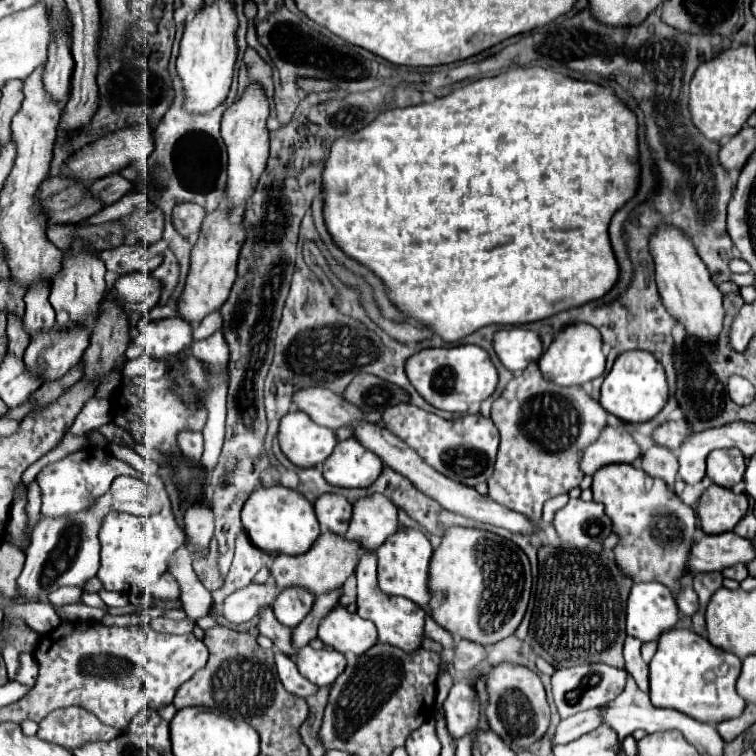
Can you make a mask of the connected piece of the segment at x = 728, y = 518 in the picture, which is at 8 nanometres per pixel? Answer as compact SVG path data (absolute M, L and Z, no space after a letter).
M711 485L701 495L697 513L705 533L727 533L745 517L747 513L747 495L733 493L731 489Z

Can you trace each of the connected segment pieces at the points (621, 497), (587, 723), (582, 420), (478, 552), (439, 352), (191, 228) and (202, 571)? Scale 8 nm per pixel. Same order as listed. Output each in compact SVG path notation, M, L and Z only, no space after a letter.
M617 463L601 467L593 475L593 501L603 503L607 517L613 521L613 531L619 535L619 541L613 549L613 559L617 559L619 569L629 573L635 583L657 581L669 587L673 593L681 589L681 579L685 577L685 561L689 561L689 545L695 541L695 511L681 503L681 499L661 481L659 477L649 477L641 467L629 463Z
M589 709L589 711L581 711L573 717L567 717L559 723L555 737L553 737L553 745L559 743L569 743L593 729L597 729L601 725L601 709Z
M533 363L521 375L513 377L501 397L493 401L491 419L501 433L501 445L497 453L495 473L487 481L489 497L511 511L525 515L531 521L541 521L541 509L547 499L569 493L569 489L581 483L581 453L589 443L597 441L601 429L607 425L607 411L581 387L559 387L553 385L553 381L545 381L537 363Z
M449 527L441 539L441 545L433 551L429 569L429 587L433 589L433 597L429 601L431 617L453 637L479 645L491 645L515 633L529 603L531 567L527 555L513 541L503 539L491 531Z
M477 345L423 349L405 361L405 373L429 405L451 413L478 414L481 401L497 387L497 369L487 351Z
M181 203L181 205L175 205L173 209L173 227L177 229L179 235L189 237L201 229L203 217L205 217L205 209L201 209L201 205Z
M215 539L211 541L211 553L209 553L209 557L193 561L193 571L195 571L195 575L199 577L199 581L209 591L215 591L215 589L219 589L223 585L223 577L221 577L221 573L217 569L217 543L215 543Z

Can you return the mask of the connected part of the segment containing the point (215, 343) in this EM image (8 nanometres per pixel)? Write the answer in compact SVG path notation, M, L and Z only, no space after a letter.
M217 329L211 337L207 339L201 339L201 341L195 341L191 345L191 353L195 357L199 357L201 361L207 363L207 367L213 371L213 373L219 373L225 363L229 361L229 347L225 345L225 337L221 333L221 329Z

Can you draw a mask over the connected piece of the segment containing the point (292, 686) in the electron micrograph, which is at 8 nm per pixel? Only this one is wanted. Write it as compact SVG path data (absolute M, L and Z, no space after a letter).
M275 653L275 661L277 661L277 669L279 669L279 679L281 679L281 683L283 683L283 687L289 691L289 693L293 693L293 695L297 695L297 697L309 697L309 695L313 695L313 693L317 693L317 685L313 685L311 681L307 681L299 671L297 671L297 665L295 665L295 661L291 659L291 657L287 657L287 655L283 655L283 653Z

